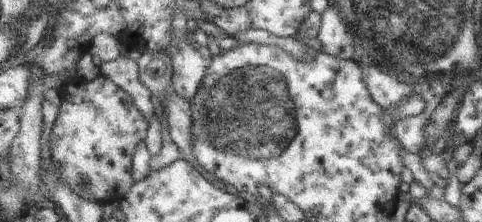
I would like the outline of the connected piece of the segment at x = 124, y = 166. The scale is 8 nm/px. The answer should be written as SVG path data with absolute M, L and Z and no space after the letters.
M99 76L93 81L77 77L62 84L59 88L60 106L55 125L48 139L52 158L60 179L71 186L83 198L92 201L120 201L135 185L134 157L138 145L147 139L148 122L127 93L111 78Z

